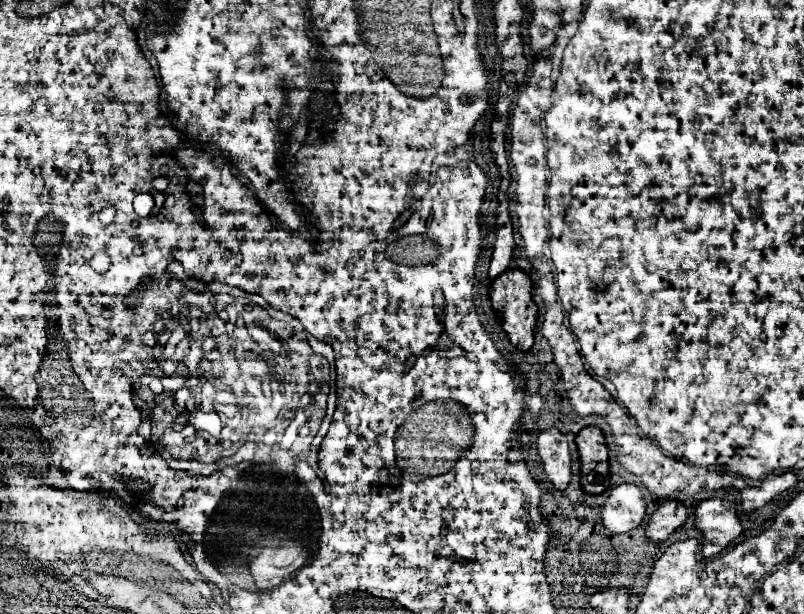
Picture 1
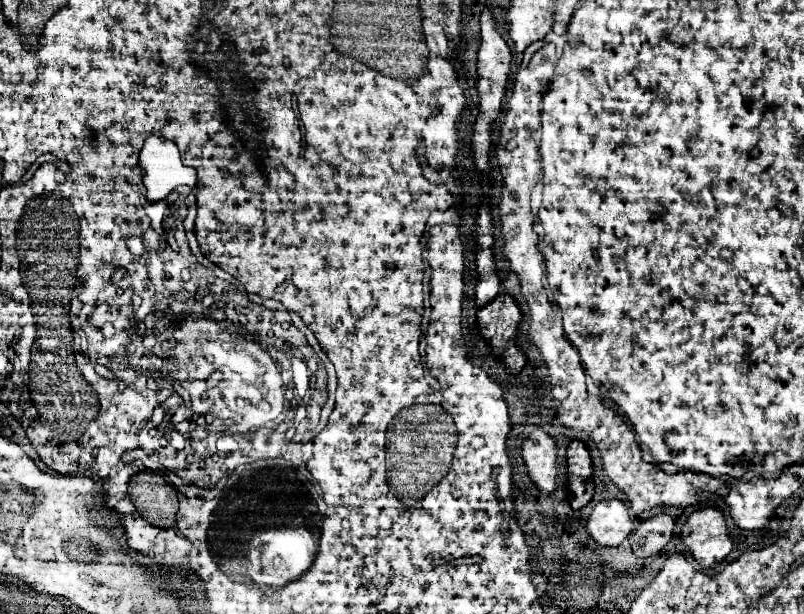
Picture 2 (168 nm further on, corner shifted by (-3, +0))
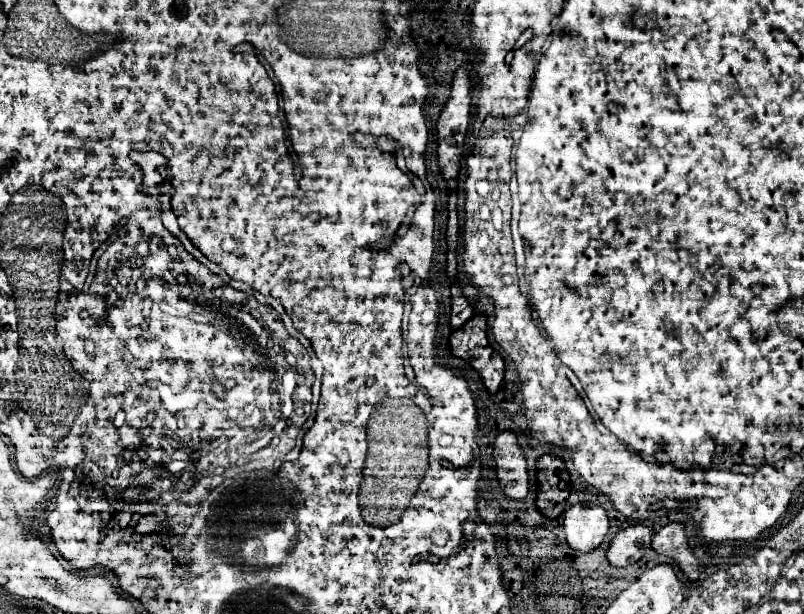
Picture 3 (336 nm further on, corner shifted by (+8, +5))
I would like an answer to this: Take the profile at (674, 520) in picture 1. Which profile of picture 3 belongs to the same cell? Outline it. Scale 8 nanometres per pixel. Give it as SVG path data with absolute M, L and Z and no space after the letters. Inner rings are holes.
M632 525L622 529L610 543L608 549L608 561L614 567L626 567L630 563L636 563L652 543L654 531L646 525Z

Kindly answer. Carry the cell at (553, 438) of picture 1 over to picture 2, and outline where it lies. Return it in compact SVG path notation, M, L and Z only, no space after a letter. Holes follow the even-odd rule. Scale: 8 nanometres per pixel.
M535 428L525 438L521 450L523 450L523 460L525 460L531 482L543 494L551 494L555 490L555 480L557 480L555 440L549 434L545 434L541 428Z

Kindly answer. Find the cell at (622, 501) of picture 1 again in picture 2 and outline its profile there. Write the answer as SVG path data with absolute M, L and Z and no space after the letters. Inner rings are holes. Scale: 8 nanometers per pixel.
M603 500L591 510L585 528L599 546L619 546L633 532L633 526L625 502Z

